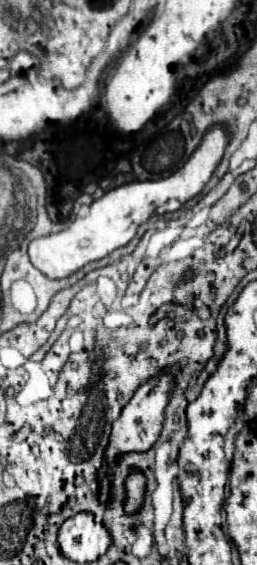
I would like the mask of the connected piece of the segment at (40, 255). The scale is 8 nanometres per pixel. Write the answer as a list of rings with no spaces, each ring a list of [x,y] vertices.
[[[213,127],[207,131],[207,135],[203,137],[201,145],[195,149],[191,159],[171,177],[165,177],[159,181],[133,181],[133,183],[125,183],[107,191],[101,199],[91,203],[87,215],[77,217],[67,229],[33,239],[29,243],[31,263],[47,277],[61,279],[79,271],[87,263],[103,259],[115,249],[125,247],[135,237],[137,227],[145,223],[153,213],[155,215],[173,213],[181,209],[185,201],[193,199],[205,187],[205,183],[211,179],[217,163],[223,157],[225,145],[227,145],[225,131],[221,127]]]

